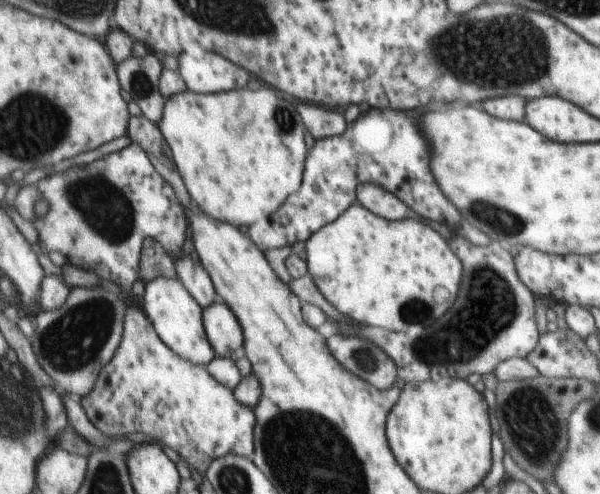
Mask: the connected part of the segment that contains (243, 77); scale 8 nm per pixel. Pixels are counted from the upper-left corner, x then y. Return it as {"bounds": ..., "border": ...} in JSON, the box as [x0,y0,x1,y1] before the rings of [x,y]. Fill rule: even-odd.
{"bounds":[178,48,250,93],"border":[[[196,48],[178,55],[178,72],[185,88],[193,93],[228,92],[247,86],[250,74],[245,68],[226,60],[222,55]]]}

